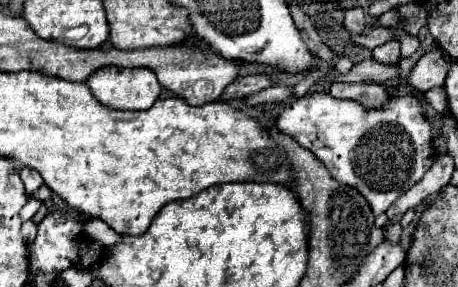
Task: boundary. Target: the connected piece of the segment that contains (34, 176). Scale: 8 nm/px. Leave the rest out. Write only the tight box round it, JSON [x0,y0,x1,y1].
[20,167,44,195]

